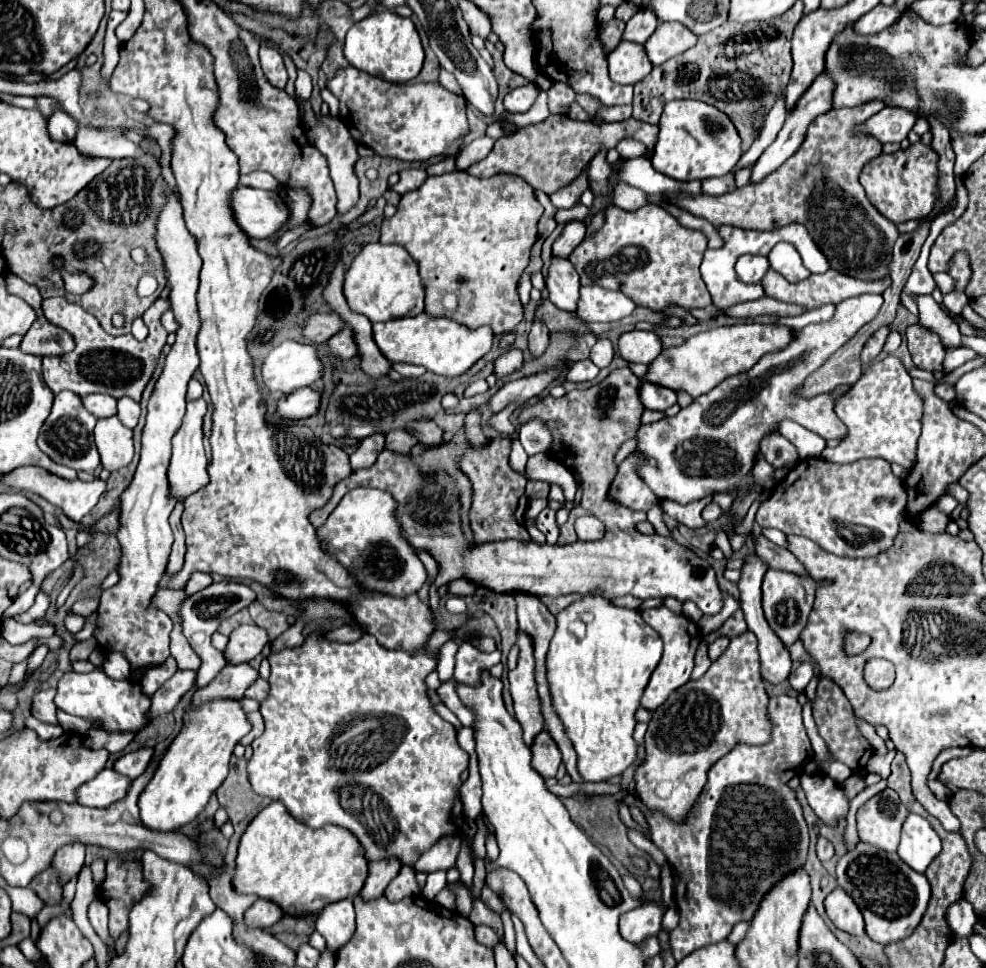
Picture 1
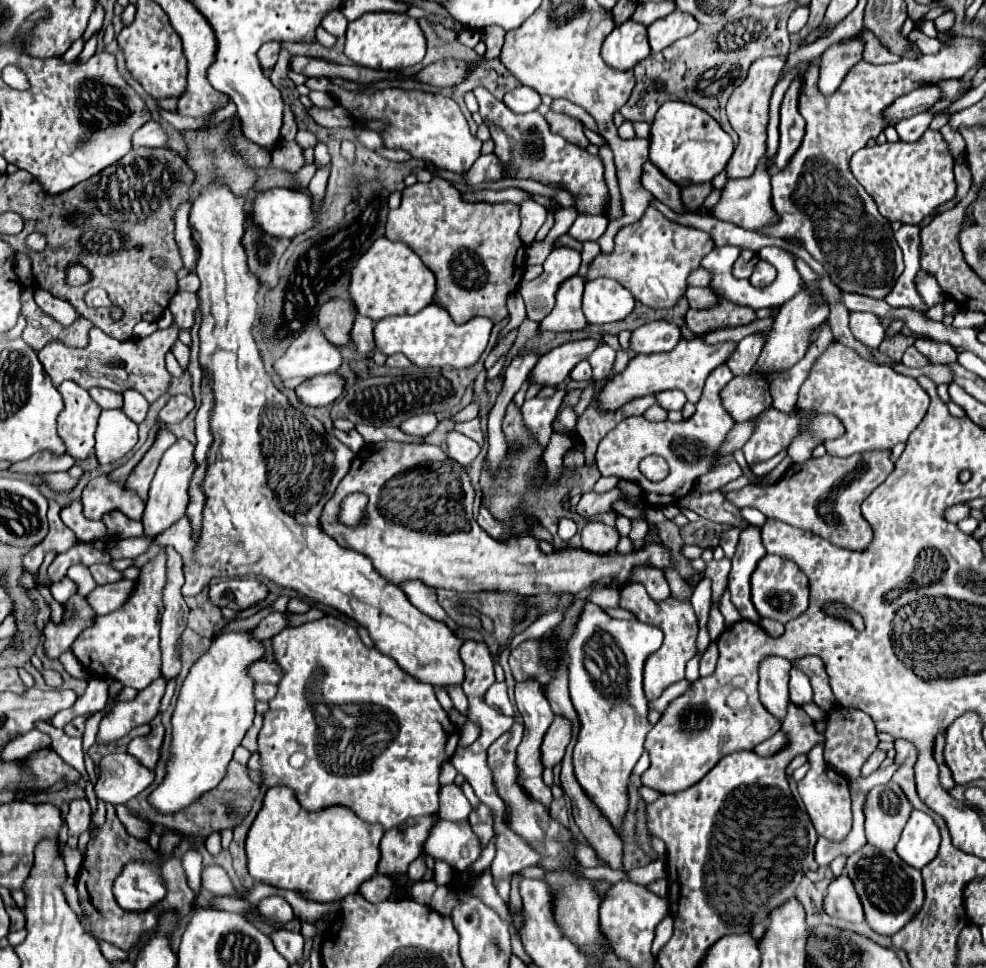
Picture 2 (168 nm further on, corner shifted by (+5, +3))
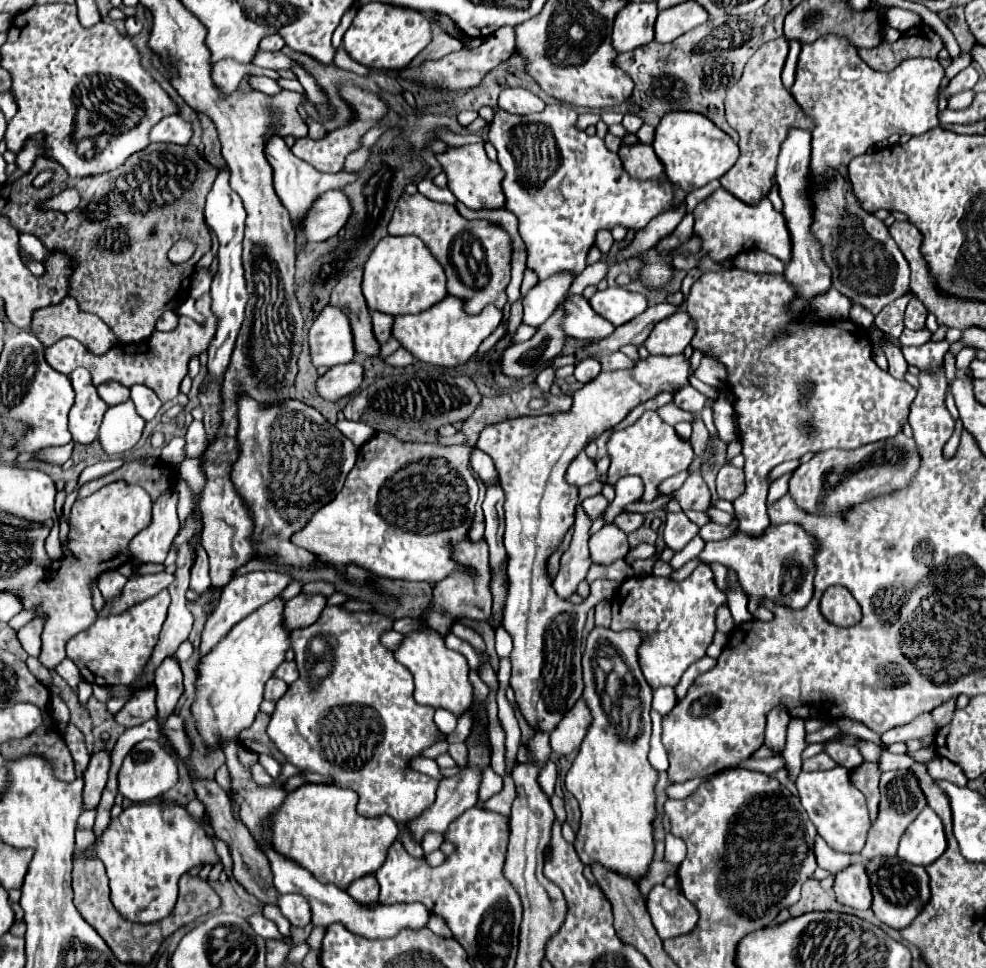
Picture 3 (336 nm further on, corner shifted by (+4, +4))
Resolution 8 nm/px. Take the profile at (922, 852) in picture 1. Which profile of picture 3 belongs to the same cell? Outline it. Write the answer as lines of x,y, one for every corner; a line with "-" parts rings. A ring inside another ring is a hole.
925,807
903,833
897,855
901,855
905,861
913,865
925,867
939,859
945,847
947,841
943,833
943,823
933,809

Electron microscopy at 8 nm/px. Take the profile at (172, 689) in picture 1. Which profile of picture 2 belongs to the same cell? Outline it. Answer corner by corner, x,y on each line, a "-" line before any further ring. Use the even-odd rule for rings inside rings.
158,678
150,686
146,686
138,696
130,702
118,702
108,716
102,718
98,730
98,742
112,742
126,736
134,726
148,724
160,708
160,700
164,696
166,680

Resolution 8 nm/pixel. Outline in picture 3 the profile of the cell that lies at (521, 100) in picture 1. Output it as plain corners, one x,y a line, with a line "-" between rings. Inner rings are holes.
505,89
499,95
499,107
509,113
527,115
527,113
543,111
545,103
537,95
525,91
525,89

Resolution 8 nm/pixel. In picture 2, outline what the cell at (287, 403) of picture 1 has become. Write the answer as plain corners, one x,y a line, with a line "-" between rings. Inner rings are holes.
340,374
314,376
296,388
298,398
308,406
328,406
332,404
344,390
346,380

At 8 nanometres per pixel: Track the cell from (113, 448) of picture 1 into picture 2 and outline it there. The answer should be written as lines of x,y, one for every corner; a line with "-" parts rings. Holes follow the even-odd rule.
120,408
102,410
96,430
96,456
100,464
110,464
126,456
138,442
138,424
128,420

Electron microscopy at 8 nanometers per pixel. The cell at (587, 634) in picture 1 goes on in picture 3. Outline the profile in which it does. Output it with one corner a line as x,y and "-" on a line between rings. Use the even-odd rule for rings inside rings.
595,625
593,631
587,635
587,645
585,645
583,661
581,661
581,665
583,665
583,685
585,685
585,689
583,689
583,699
585,699
589,711
591,711
593,721
591,721
591,725
589,725
589,729
587,729
587,735
585,735
585,739
583,739
583,743
581,743
579,755
575,757
571,769
569,769
567,777
565,777
565,787
575,795
575,799
579,801
579,807
581,807
581,827
579,827
577,839
575,839
575,851
577,851
577,855
579,855
579,859
581,859
583,863
587,863
587,865
593,863
593,861
597,861
597,863
605,865
607,869
613,869
615,873
625,873
625,875
633,877
633,879
645,875
647,865
649,865
651,859
653,859
653,827
651,827
651,821
653,821
653,817
655,817
655,791
653,791
653,787
655,787
655,781
657,781
657,771
655,771
655,769
649,765
649,761
647,761
649,737
651,737
651,715
649,715
649,711
651,711
651,693
653,693
653,691
651,691
651,687
647,685
647,681
645,681
645,677
643,677
643,673
641,673
639,653
637,653
637,649
641,647
641,643
643,643
645,639
647,639
647,635
645,635
643,631
639,631
639,629
613,631
613,629
609,629
609,627
597,627
597,625

